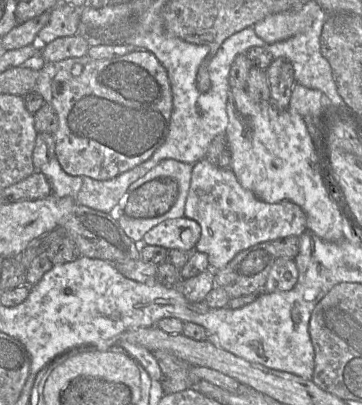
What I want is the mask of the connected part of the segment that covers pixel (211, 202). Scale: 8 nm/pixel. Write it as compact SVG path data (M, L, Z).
M206 158L193 164L184 216L196 221L201 235L195 251L208 256L212 270L224 268L240 251L263 242L289 236L299 237L306 229L307 217L291 201L267 203L243 188L231 168L219 168Z

